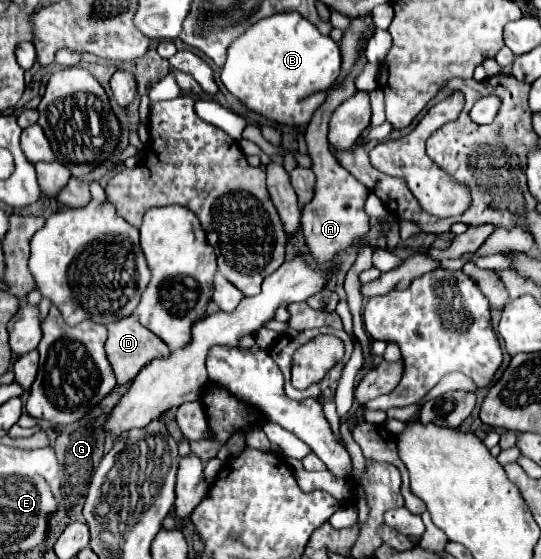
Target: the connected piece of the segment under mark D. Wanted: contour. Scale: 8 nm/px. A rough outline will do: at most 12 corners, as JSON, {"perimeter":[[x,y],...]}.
{"perimeter":[[132,313],[108,325],[106,355],[118,385],[168,345]]}

